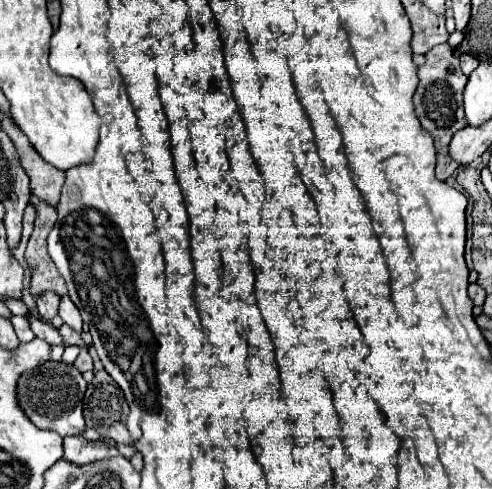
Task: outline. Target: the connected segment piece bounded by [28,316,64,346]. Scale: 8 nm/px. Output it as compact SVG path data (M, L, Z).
M28 316L28 322L30 322L30 328L36 334L36 338L46 340L52 346L64 346L64 340L62 340L60 332L52 324L44 324L44 322L40 322L38 318L32 318L32 316Z

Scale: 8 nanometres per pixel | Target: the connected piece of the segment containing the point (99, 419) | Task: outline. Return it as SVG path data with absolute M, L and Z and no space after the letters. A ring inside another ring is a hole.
M100 370L94 374L94 380L88 384L84 396L84 418L86 426L94 428L100 436L112 438L118 444L132 444L126 430L128 404L120 386Z

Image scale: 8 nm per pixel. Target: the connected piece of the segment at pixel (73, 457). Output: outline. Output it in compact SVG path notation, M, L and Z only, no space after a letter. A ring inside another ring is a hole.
M68 436L64 438L64 460L74 464L90 464L96 460L104 460L108 456L114 456L116 450L102 444L102 442L90 442L82 436Z

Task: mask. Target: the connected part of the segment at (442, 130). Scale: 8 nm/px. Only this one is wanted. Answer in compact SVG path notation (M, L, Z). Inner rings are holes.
M440 44L424 54L426 62L424 62L424 66L418 68L420 82L418 82L418 88L414 94L414 110L416 110L416 116L422 124L422 128L434 138L436 176L440 180L446 180L458 168L458 164L452 162L452 158L448 156L448 144L450 144L454 132L458 132L460 128L464 128L468 124L464 118L464 108L462 108L462 92L464 92L468 78L460 70L460 54L462 52L452 48L450 44Z

